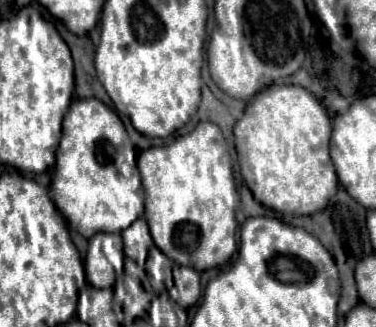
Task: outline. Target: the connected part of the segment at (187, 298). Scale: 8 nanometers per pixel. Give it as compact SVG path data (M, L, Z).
M173 266L173 278L175 288L179 290L179 306L189 308L195 306L195 302L201 296L201 284L199 284L199 272L189 266Z

